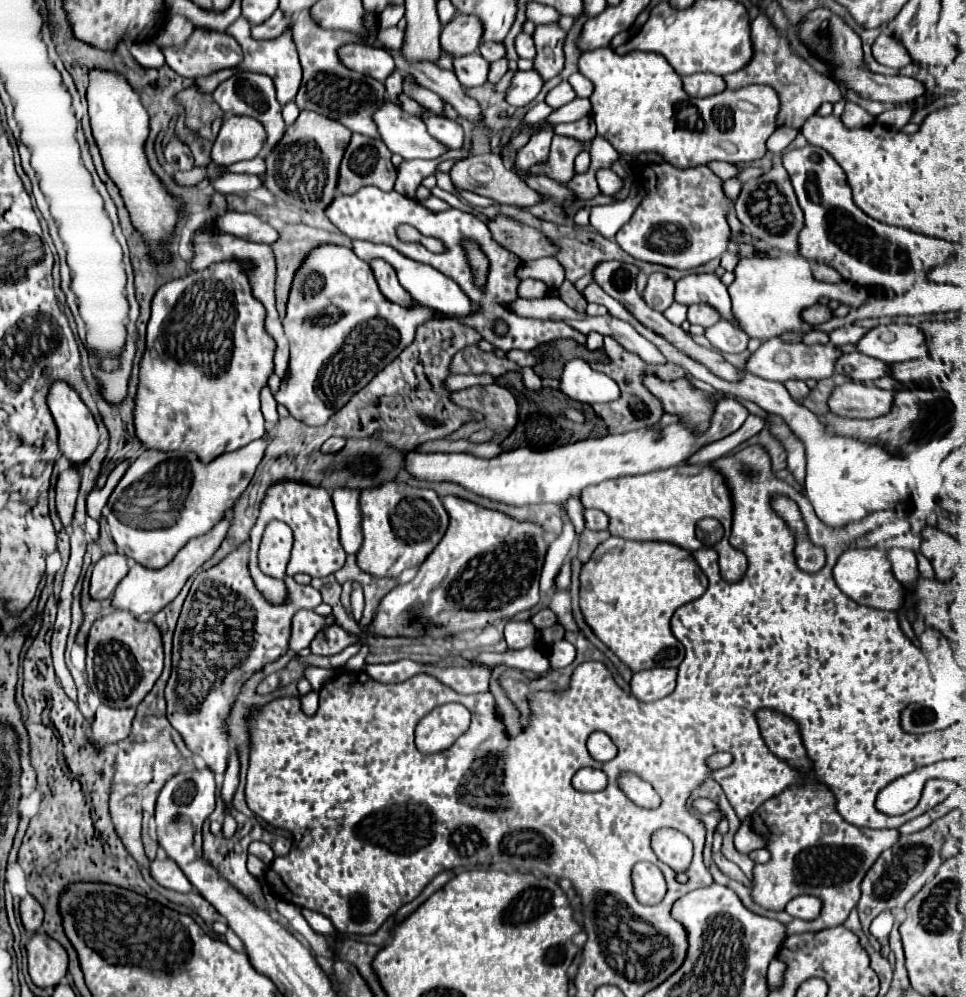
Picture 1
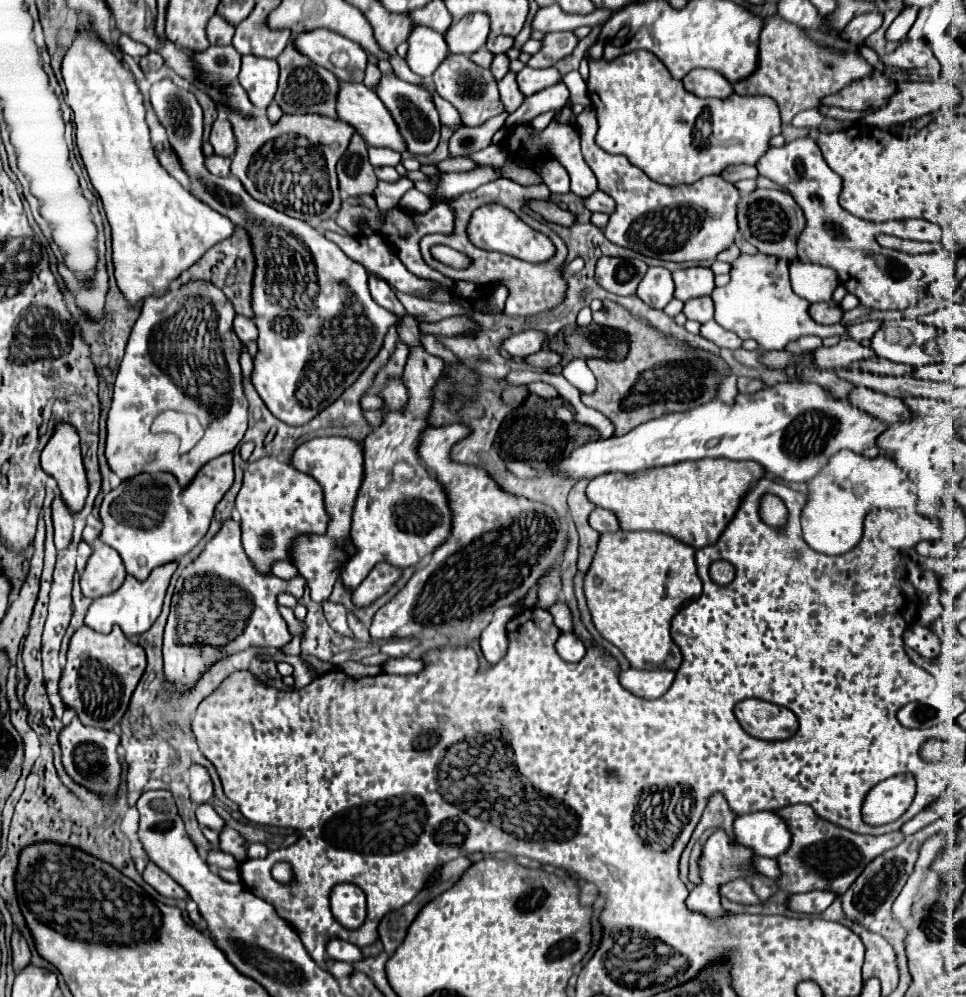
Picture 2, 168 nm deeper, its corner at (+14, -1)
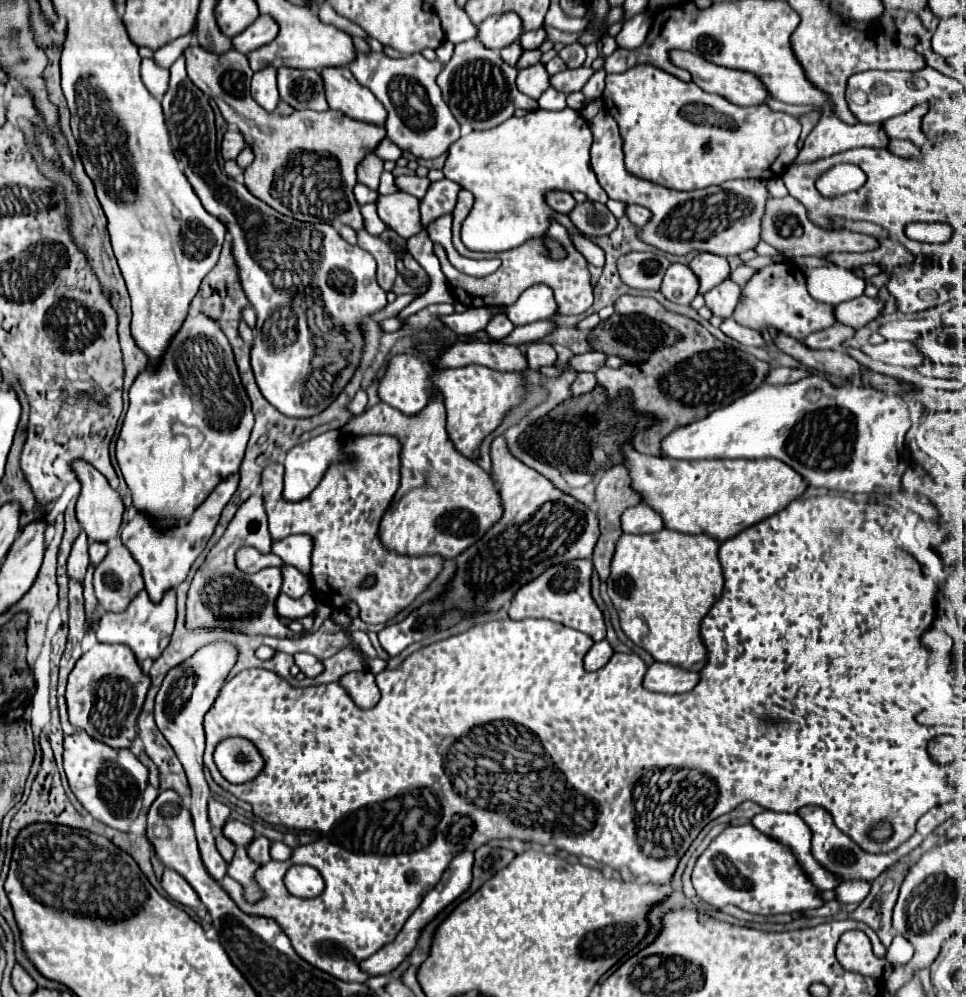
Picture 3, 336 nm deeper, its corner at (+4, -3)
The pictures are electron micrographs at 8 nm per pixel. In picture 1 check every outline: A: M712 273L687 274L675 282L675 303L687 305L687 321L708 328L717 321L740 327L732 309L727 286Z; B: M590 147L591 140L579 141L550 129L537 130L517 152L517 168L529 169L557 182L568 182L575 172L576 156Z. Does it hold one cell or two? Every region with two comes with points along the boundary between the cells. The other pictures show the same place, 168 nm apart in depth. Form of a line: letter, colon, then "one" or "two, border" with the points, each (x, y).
A: two, border (688, 306), (695, 303), (708, 304), (721, 319)
B: two, border (555, 133), (551, 138), (546, 162), (542, 165), (532, 165), (528, 168)

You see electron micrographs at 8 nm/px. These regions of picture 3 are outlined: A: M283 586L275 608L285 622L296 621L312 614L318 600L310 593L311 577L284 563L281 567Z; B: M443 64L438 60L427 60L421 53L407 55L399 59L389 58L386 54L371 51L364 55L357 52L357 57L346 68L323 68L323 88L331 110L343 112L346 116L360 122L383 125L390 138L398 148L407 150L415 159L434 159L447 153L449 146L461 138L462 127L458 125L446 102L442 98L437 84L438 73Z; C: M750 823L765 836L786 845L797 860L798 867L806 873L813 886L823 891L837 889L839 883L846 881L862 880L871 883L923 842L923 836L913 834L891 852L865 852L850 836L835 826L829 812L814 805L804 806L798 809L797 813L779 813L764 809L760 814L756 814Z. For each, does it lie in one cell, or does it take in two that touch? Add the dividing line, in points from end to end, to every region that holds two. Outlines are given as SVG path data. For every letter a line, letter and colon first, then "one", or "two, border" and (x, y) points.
A: two, border (281, 593), (286, 593), (295, 598), (310, 593)
B: two, border (346, 67), (350, 70), (353, 77), (385, 108), (386, 118), (384, 126)
C: two, border (796, 813), (810, 827), (810, 852), (812, 856), (823, 867), (833, 873), (840, 882)

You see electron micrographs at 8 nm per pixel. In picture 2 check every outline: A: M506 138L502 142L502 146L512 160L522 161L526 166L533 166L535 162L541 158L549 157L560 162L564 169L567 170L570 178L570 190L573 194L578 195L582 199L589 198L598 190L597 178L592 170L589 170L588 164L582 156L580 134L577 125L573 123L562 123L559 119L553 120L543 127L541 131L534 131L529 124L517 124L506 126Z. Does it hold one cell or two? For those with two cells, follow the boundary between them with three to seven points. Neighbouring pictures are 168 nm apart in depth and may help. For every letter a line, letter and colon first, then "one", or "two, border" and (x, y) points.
A: one

